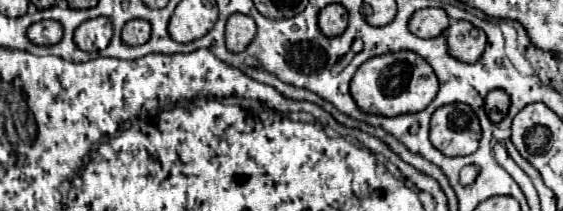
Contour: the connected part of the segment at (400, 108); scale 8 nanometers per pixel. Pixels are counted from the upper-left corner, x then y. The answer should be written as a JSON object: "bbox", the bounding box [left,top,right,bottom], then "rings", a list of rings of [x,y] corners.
{"bbox":[351,50,439,116],"rings":[[[399,50],[399,52],[391,52],[383,56],[373,56],[359,66],[359,70],[355,72],[351,80],[351,94],[357,106],[363,112],[381,114],[381,116],[421,112],[435,98],[437,90],[439,90],[439,82],[433,68],[419,54],[411,50]]]}

